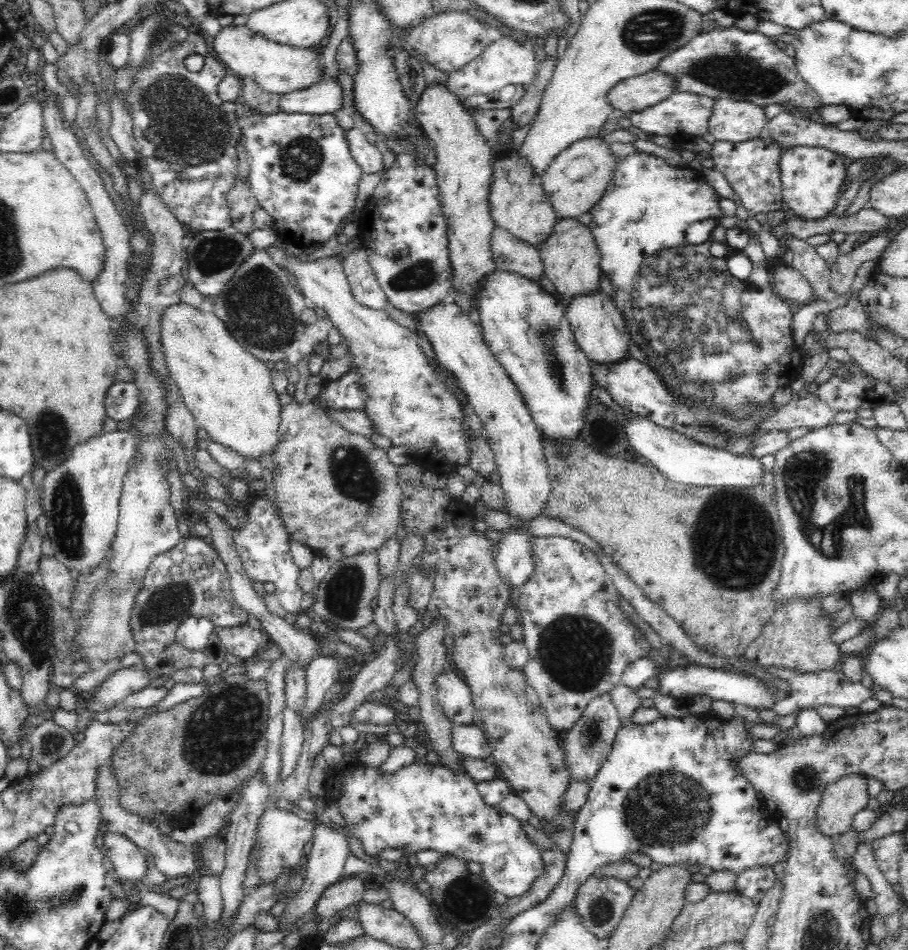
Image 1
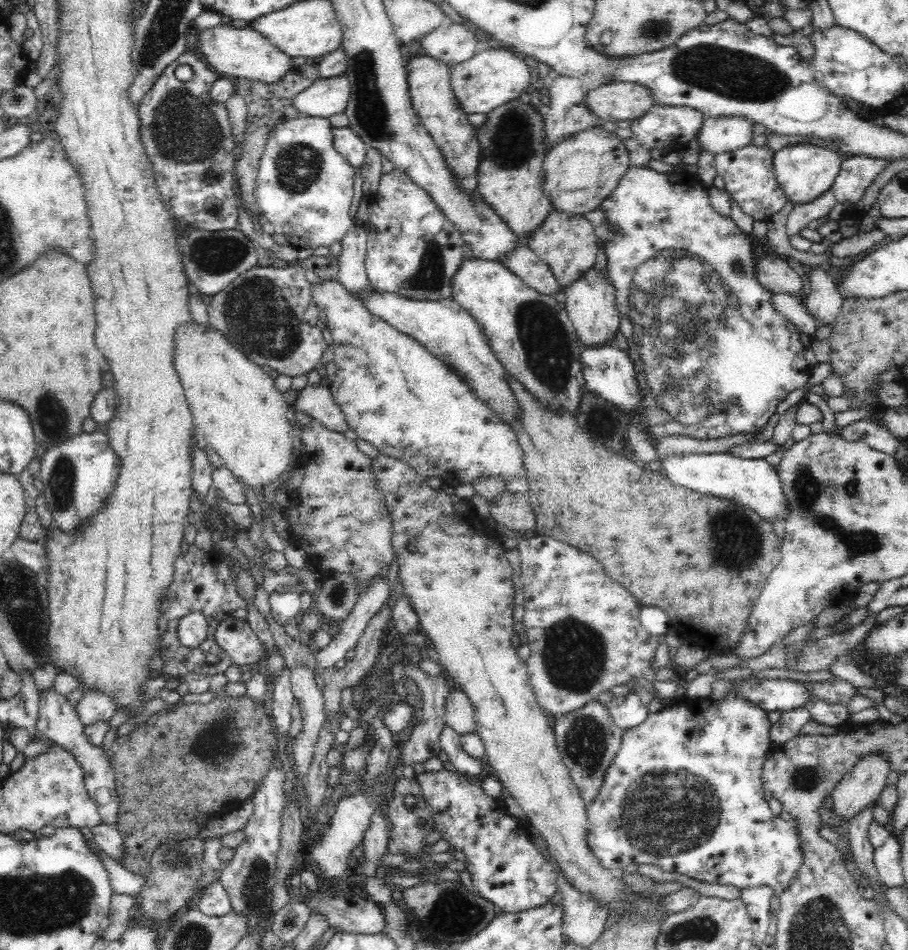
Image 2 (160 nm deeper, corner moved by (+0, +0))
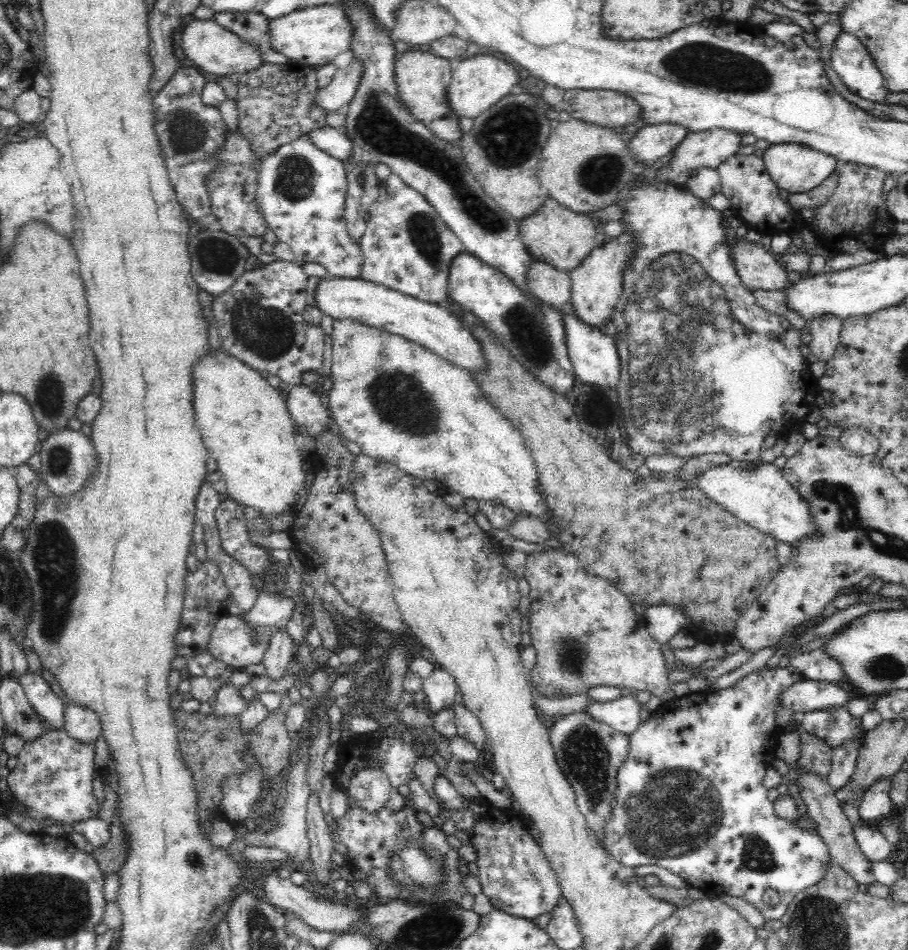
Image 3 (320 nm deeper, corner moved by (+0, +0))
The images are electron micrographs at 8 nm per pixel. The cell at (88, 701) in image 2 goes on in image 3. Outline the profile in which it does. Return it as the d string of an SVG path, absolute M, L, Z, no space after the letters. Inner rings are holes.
M74 703L64 706L62 731L78 743L93 746L94 740L100 736L98 716L90 709L82 708Z

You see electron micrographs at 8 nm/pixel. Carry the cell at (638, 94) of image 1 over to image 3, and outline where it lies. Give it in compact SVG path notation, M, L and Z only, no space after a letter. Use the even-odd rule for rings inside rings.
M567 90L558 108L564 118L611 129L635 124L640 119L638 103L614 91Z

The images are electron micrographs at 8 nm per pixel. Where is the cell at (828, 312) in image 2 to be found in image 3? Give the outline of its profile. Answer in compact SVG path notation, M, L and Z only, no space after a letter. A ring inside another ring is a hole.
M826 315L814 319L809 325L811 340L808 344L810 353L817 361L830 362L840 342L843 322L832 316Z

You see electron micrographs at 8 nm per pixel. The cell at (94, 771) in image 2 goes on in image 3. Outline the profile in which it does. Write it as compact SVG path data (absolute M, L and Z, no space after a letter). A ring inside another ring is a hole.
M26 670L26 674L8 674L9 678L16 679L22 686L25 696L33 705L34 710L41 716L45 728L62 729L62 718L64 718L64 706L66 701L58 697L48 685L48 681L40 674Z

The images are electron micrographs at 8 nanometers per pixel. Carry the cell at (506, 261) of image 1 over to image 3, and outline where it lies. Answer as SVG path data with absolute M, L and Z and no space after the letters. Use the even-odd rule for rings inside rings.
M534 261L529 268L527 281L538 300L561 310L564 304L571 302L571 278L569 271Z

